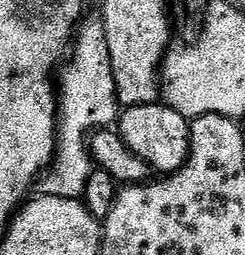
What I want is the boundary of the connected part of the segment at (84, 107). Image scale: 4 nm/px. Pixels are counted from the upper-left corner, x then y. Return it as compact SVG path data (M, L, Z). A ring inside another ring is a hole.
M88 16L78 26L69 60L59 73L57 150L48 171L40 178L40 192L49 196L82 198L93 170L89 138L96 130L114 126L119 118L115 77L106 29L100 16Z

